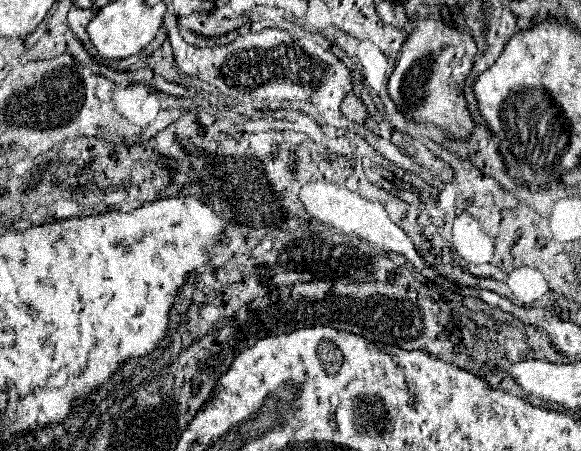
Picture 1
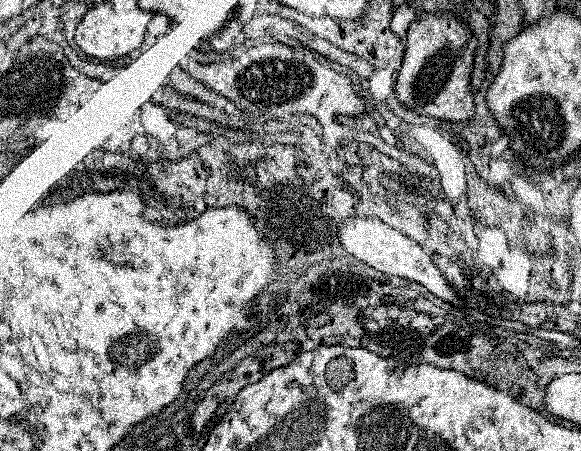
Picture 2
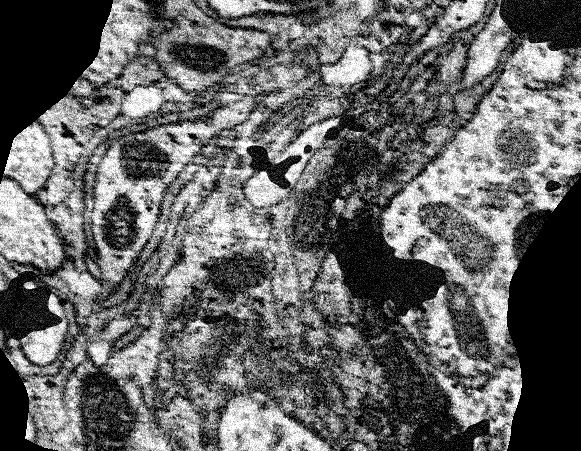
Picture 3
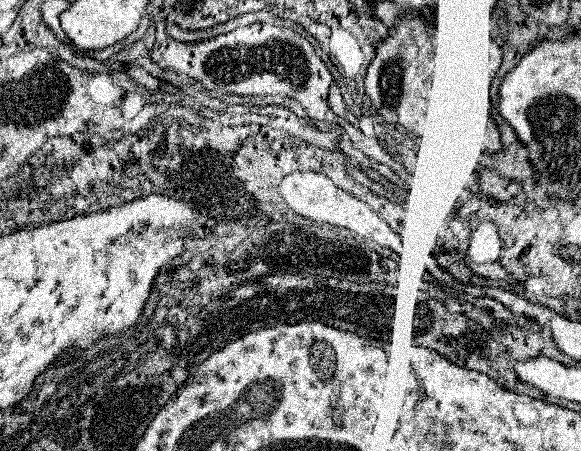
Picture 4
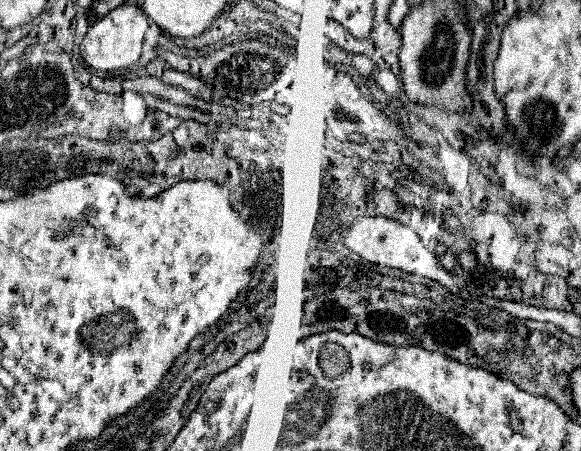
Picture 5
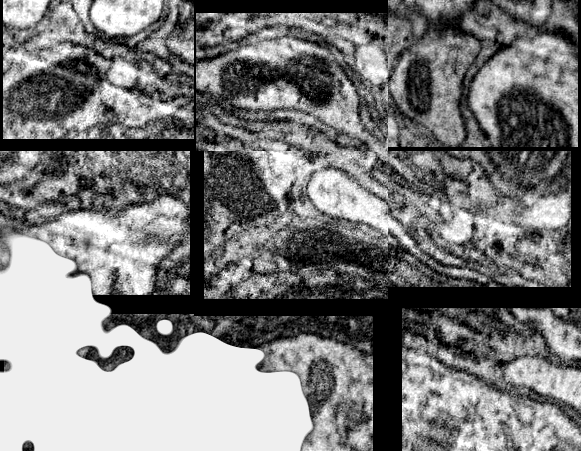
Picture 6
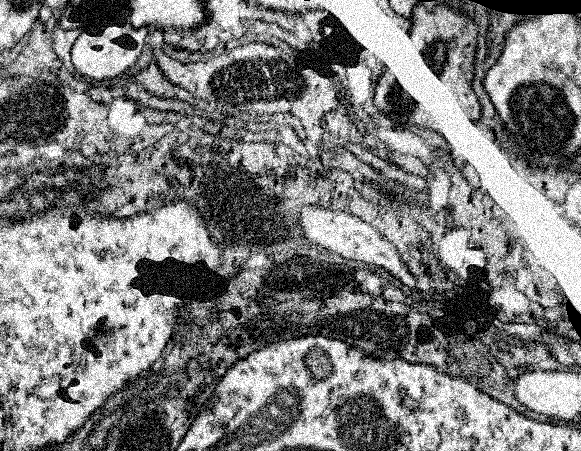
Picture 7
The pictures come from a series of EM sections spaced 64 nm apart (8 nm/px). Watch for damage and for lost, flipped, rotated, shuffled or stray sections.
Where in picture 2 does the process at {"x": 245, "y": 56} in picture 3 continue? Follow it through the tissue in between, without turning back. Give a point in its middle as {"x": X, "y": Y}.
{"x": 434, "y": 82}

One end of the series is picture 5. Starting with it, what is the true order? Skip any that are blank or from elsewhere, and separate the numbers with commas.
5, 2, 7, 1, 4, 6, 3

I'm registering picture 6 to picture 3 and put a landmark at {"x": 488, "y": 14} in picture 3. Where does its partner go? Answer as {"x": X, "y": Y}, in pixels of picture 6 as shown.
{"x": 563, "y": 363}

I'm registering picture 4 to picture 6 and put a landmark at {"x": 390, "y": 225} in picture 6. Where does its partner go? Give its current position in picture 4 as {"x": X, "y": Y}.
{"x": 388, "y": 238}

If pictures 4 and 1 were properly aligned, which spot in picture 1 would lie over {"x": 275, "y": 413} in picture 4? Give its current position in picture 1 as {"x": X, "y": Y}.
{"x": 292, "y": 416}

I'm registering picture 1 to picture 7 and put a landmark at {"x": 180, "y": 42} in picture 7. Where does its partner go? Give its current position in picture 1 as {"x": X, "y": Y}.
{"x": 192, "y": 30}

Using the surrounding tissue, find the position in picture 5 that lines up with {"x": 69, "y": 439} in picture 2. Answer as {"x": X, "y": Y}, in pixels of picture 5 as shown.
{"x": 31, "y": 414}

